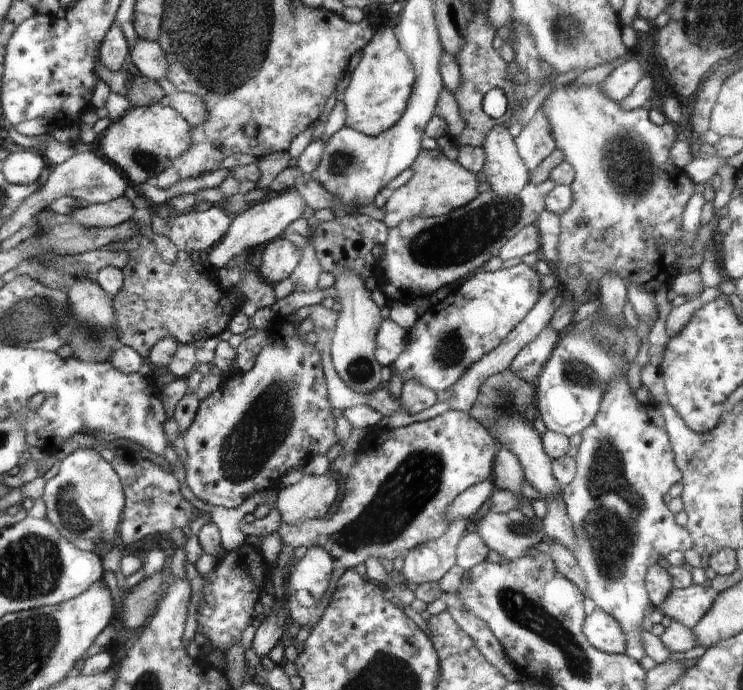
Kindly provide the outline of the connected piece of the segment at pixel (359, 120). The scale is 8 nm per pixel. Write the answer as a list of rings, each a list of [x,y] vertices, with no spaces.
[[[388,25],[376,28],[370,42],[363,48],[360,62],[351,72],[350,84],[345,89],[346,125],[368,136],[386,132],[406,110],[414,83],[412,61],[400,48],[393,28]]]

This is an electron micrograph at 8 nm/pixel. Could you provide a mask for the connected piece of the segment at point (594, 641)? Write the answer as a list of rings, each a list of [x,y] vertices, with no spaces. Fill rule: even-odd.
[[[600,607],[586,615],[582,628],[588,642],[595,649],[615,655],[626,652],[627,640],[620,623]]]

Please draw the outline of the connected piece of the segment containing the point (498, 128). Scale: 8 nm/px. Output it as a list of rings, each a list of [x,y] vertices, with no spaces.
[[[500,122],[494,125],[486,135],[482,148],[486,154],[482,170],[486,175],[486,182],[488,182],[491,190],[497,195],[516,195],[530,182],[532,174],[523,163],[515,143],[515,138],[508,131],[508,123]]]

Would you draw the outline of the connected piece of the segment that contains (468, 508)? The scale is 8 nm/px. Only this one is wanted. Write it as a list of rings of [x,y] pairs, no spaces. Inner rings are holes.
[[[490,475],[456,496],[447,510],[446,516],[449,523],[460,517],[470,519],[472,514],[476,514],[478,510],[482,509],[482,506],[486,504],[486,500],[493,495],[494,481],[495,478]]]

